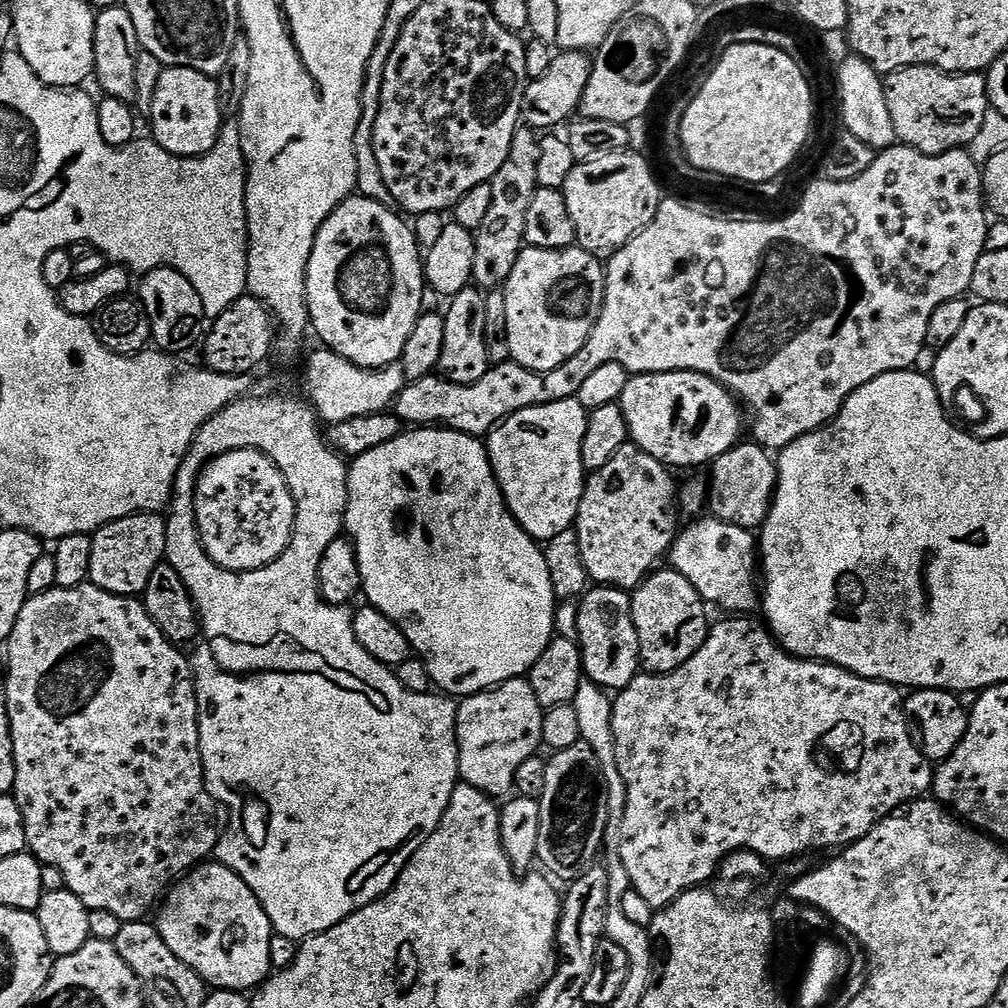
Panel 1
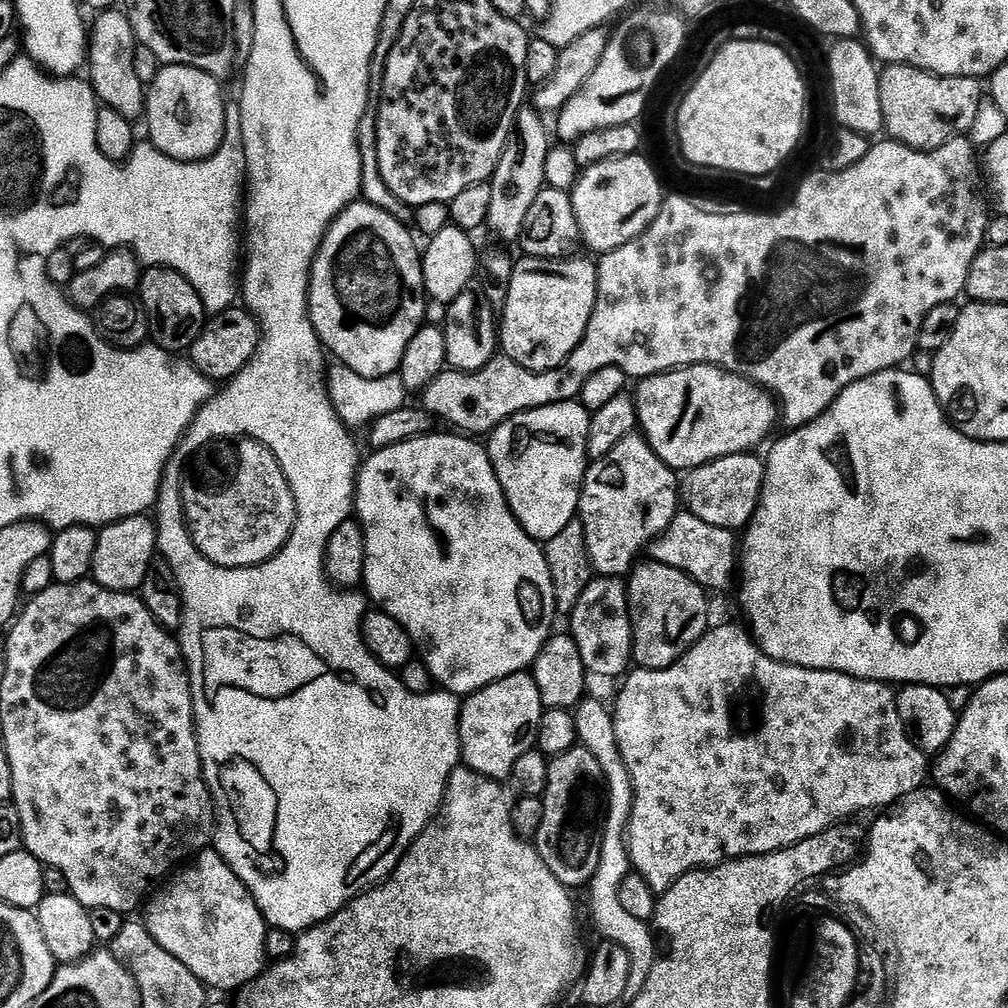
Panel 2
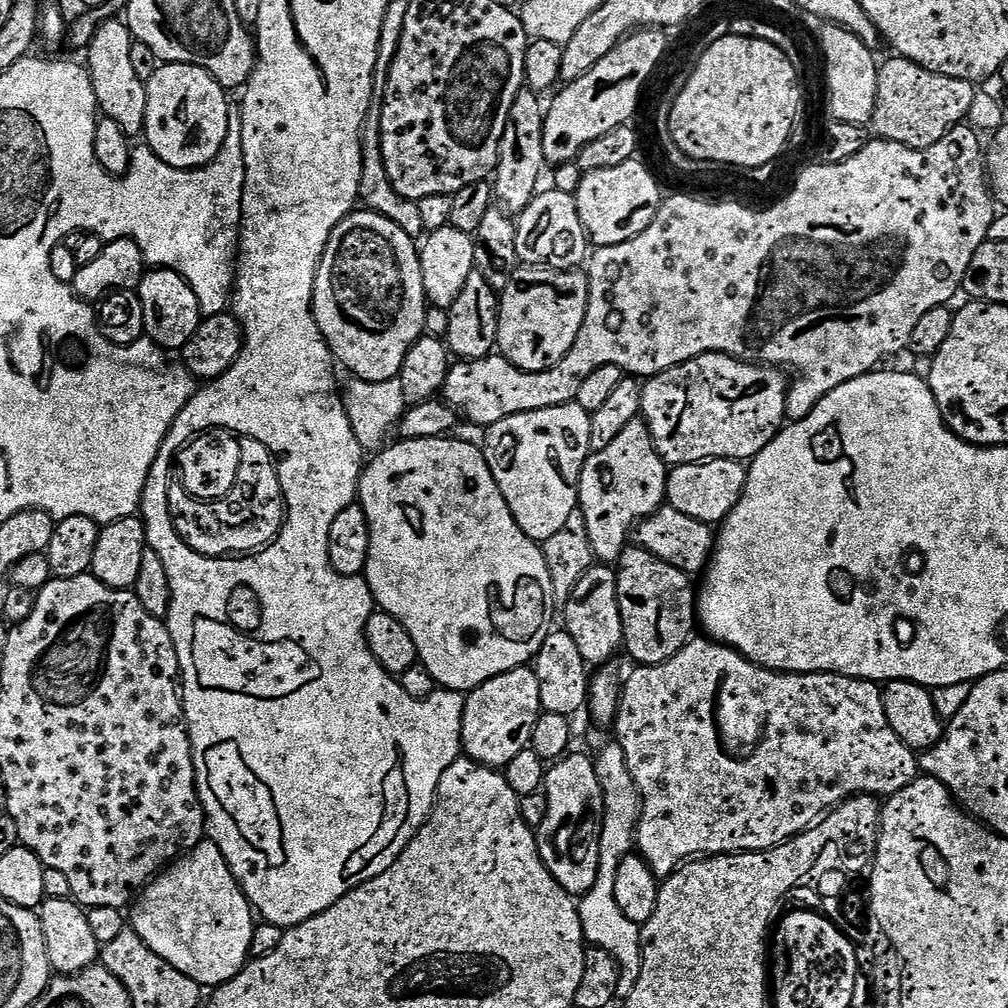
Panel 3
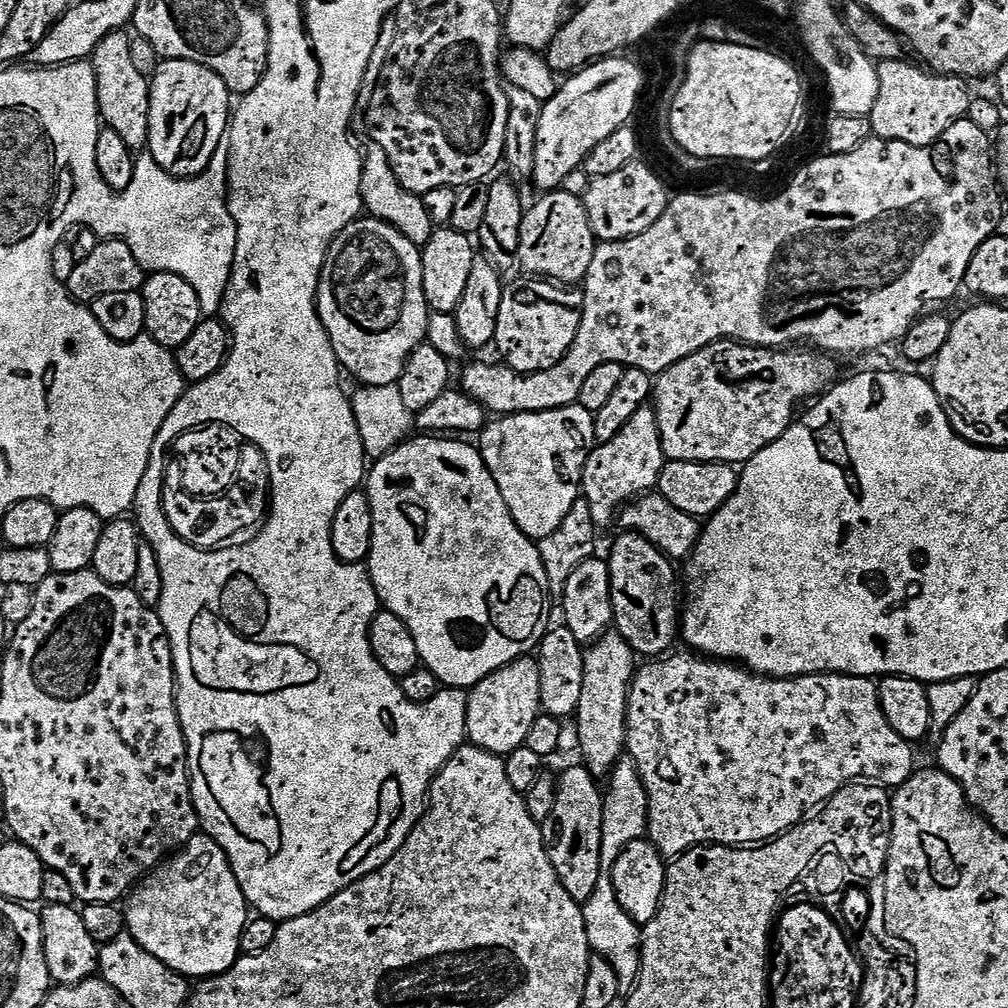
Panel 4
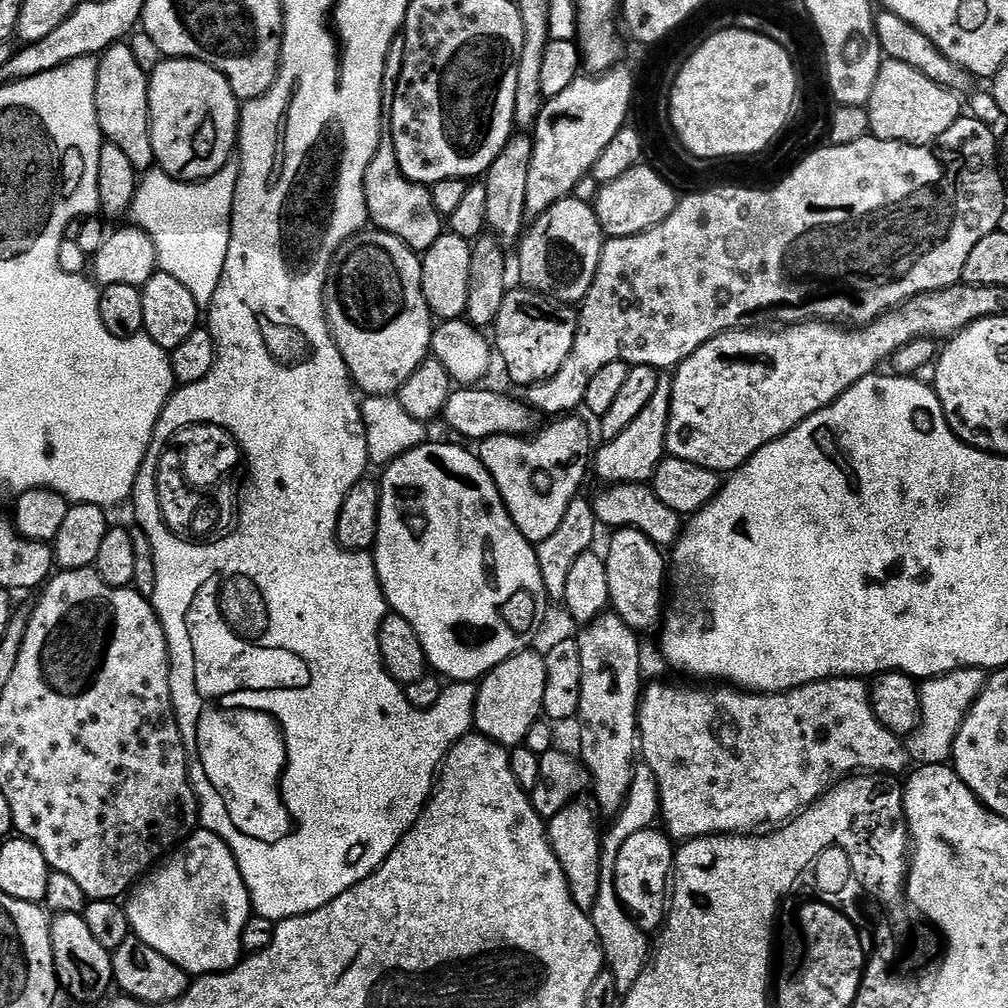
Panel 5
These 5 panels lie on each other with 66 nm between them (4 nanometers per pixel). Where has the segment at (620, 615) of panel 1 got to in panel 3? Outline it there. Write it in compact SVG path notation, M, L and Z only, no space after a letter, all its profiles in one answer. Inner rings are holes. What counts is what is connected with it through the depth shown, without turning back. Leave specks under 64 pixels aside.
M593 566L586 570L574 586L569 601L562 609L562 615L564 615L563 631L568 632L570 638L574 638L582 658L589 666L599 665L604 662L599 660L621 651L624 643L623 626L619 616L616 573L611 567Z

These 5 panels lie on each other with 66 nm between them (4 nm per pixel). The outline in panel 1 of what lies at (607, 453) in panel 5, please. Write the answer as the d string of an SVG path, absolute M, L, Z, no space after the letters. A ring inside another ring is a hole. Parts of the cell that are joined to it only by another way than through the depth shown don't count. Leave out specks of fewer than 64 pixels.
M629 442L622 446L622 450L618 450L618 454L614 454L614 458L610 458L610 462L606 462L606 466L602 466L602 470L587 477L574 529L589 581L609 588L635 590L660 564L659 560L667 557L668 549L678 535L678 484L676 488L671 474L673 475L661 460L656 460Z

